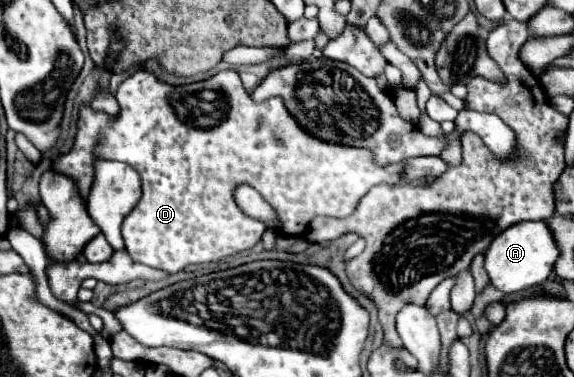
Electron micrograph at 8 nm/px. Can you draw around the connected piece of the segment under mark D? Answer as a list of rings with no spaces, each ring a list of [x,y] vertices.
[[[138,69],[134,75],[130,75],[126,81],[120,83],[118,91],[116,91],[116,99],[118,99],[118,105],[120,105],[120,111],[116,117],[110,117],[108,113],[98,113],[94,111],[90,105],[80,105],[80,117],[78,117],[78,133],[76,133],[76,139],[74,139],[74,145],[72,149],[66,153],[66,155],[60,155],[58,159],[52,161],[52,169],[56,173],[62,173],[66,177],[70,177],[76,185],[78,185],[78,193],[82,195],[82,199],[86,201],[88,199],[88,193],[90,193],[90,185],[94,181],[94,163],[98,159],[110,159],[110,161],[122,161],[122,163],[128,163],[132,165],[138,173],[140,173],[140,179],[142,179],[142,199],[138,201],[138,205],[124,217],[124,223],[122,223],[122,237],[124,237],[124,243],[126,243],[126,251],[130,253],[130,257],[136,261],[136,263],[142,263],[142,265],[148,265],[148,267],[154,267],[154,269],[160,269],[160,271],[166,271],[166,273],[178,273],[182,271],[186,265],[190,263],[206,263],[206,261],[218,261],[218,259],[224,259],[228,255],[236,255],[240,251],[248,251],[252,249],[264,235],[266,231],[266,225],[258,219],[252,219],[248,217],[244,211],[240,211],[240,207],[236,205],[234,201],[234,191],[238,185],[250,185],[254,187],[266,203],[272,205],[272,209],[276,211],[278,215],[278,221],[282,225],[282,235],[286,237],[302,237],[304,231],[308,231],[308,225],[314,217],[318,215],[324,215],[324,217],[348,217],[354,213],[354,209],[358,207],[360,199],[368,193],[370,187],[378,185],[378,183],[386,183],[386,185],[398,185],[404,181],[404,163],[392,163],[392,165],[378,165],[374,161],[374,155],[370,149],[362,149],[362,147],[350,147],[350,145],[340,145],[340,143],[330,143],[330,141],[324,141],[320,137],[314,137],[310,135],[292,115],[290,111],[286,109],[282,97],[270,97],[262,103],[256,103],[252,99],[252,95],[244,89],[240,77],[236,71],[228,69],[228,71],[220,71],[216,73],[214,77],[206,79],[206,81],[198,81],[198,83],[188,83],[188,85],[168,85],[168,83],[162,83],[154,77],[154,73],[150,71],[144,71],[144,69]]]

